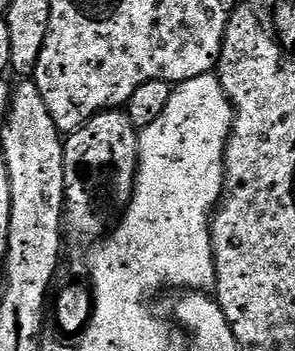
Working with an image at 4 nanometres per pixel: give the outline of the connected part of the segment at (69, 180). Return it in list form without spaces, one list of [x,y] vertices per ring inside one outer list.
[[[124,110],[97,112],[82,128],[69,133],[64,140],[64,174],[66,175],[66,202],[64,220],[82,240],[105,237],[115,223],[115,214],[121,213],[134,193],[134,179],[138,173],[138,133]]]

